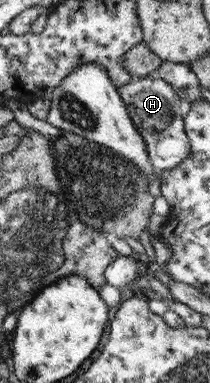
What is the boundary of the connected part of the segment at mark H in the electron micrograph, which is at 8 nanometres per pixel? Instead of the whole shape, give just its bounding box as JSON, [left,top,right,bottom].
[117,75,190,171]

